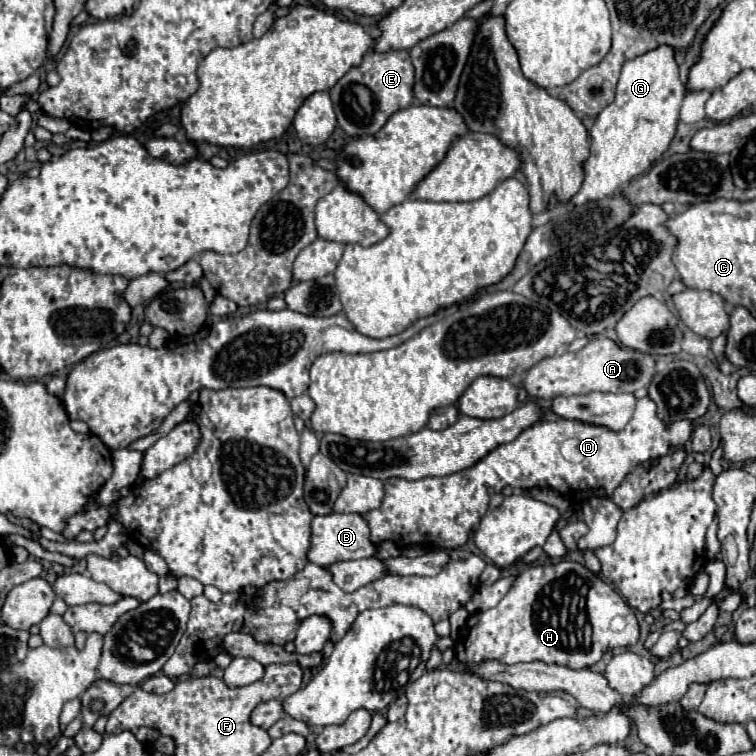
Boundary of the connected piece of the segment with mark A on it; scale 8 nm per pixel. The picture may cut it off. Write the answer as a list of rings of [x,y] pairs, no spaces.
[[[592,339],[578,353],[560,353],[548,359],[542,359],[532,369],[528,369],[522,385],[528,397],[534,399],[554,399],[558,395],[586,395],[592,391],[608,393],[634,393],[636,389],[646,387],[654,377],[654,357],[620,347],[612,339]]]

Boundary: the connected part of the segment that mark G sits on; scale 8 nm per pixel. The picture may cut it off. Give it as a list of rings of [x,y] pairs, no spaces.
[[[658,47],[638,59],[626,61],[622,67],[614,101],[596,117],[596,123],[590,131],[590,157],[582,163],[584,183],[568,203],[584,205],[588,201],[612,197],[620,185],[646,173],[662,157],[662,153],[668,149],[676,133],[676,119],[684,95],[686,95],[686,87],[678,79],[678,65],[674,61],[674,51],[670,51],[670,47]]]

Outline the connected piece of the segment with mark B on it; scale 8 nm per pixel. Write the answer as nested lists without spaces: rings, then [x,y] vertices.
[[[332,513],[324,517],[312,519],[312,545],[308,551],[308,559],[316,565],[330,567],[338,561],[350,559],[366,559],[376,555],[376,545],[370,541],[368,521],[358,513]]]

